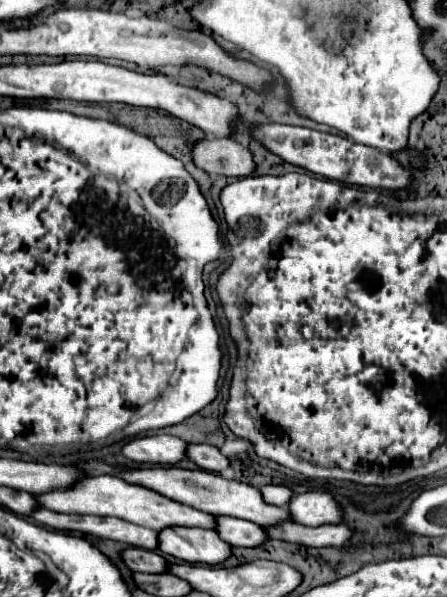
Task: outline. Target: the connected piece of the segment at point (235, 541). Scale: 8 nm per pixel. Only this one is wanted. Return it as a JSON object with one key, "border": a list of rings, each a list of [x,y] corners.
{"border":[[[217,517],[217,533],[233,547],[257,547],[267,541],[267,533],[261,525],[233,517]]]}

